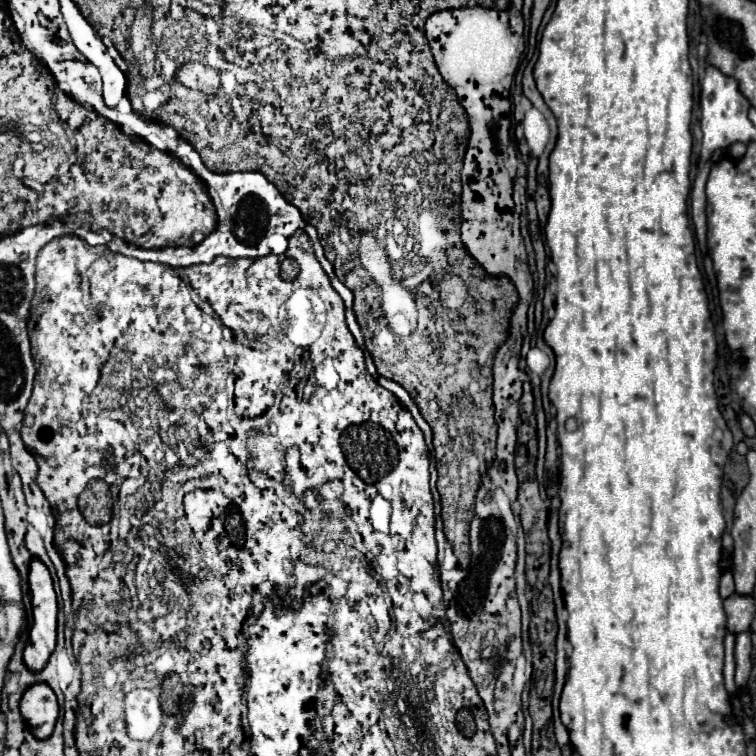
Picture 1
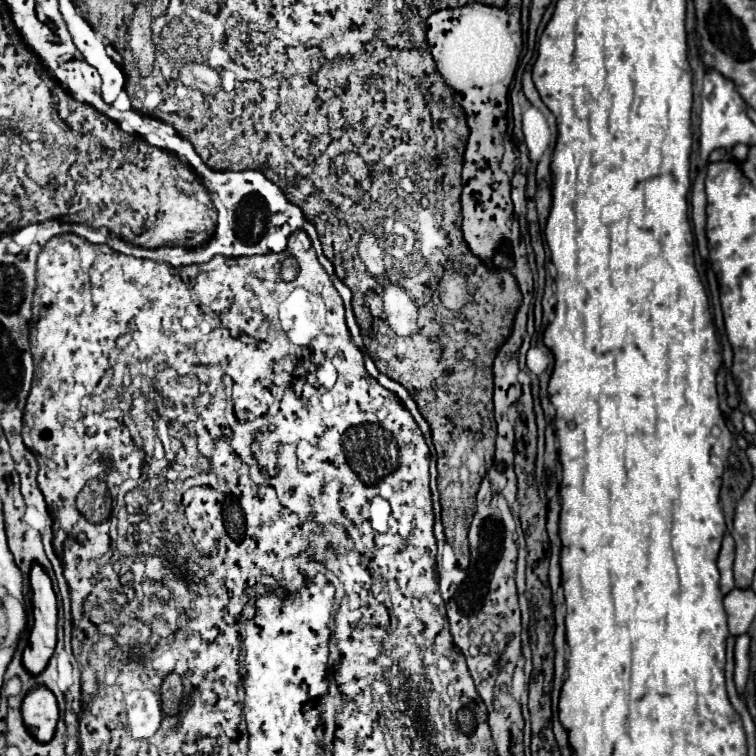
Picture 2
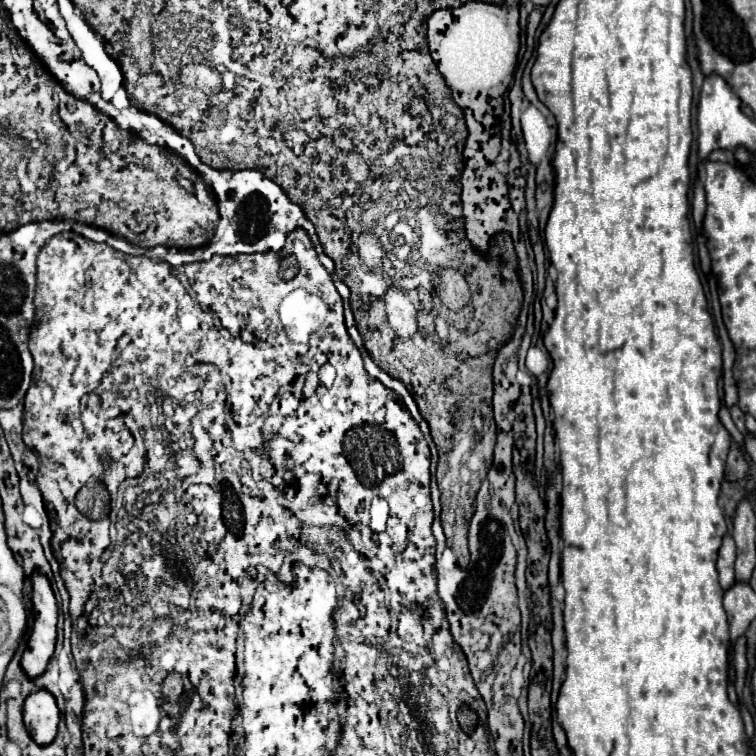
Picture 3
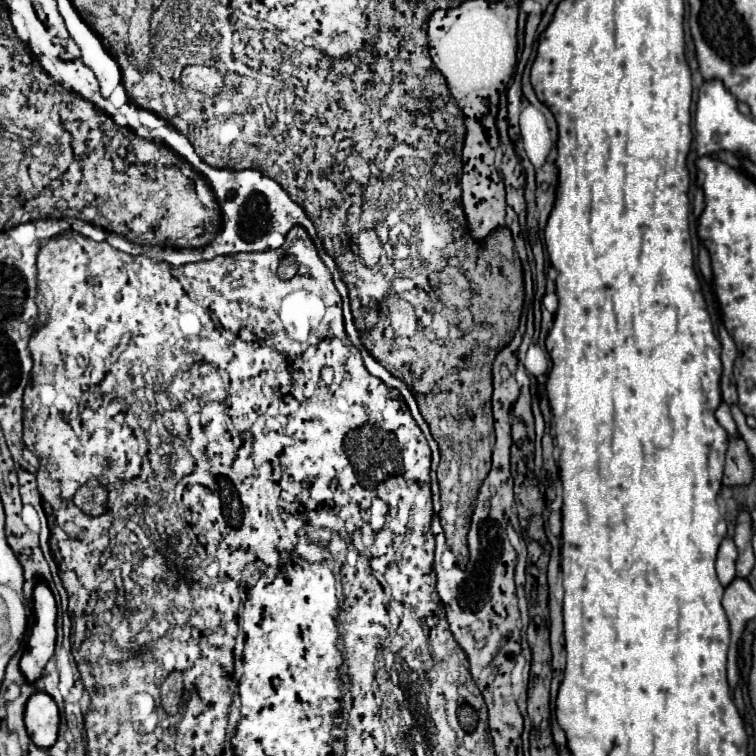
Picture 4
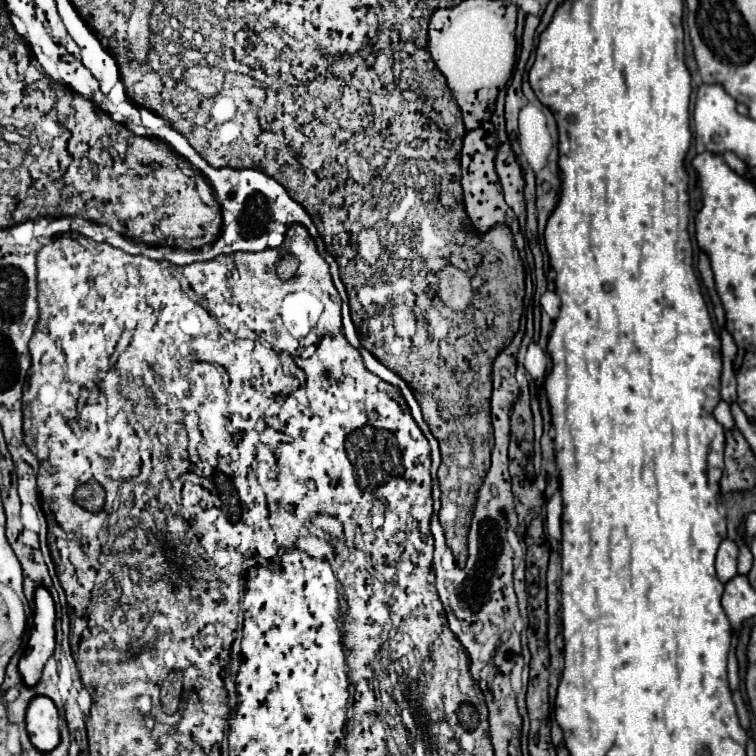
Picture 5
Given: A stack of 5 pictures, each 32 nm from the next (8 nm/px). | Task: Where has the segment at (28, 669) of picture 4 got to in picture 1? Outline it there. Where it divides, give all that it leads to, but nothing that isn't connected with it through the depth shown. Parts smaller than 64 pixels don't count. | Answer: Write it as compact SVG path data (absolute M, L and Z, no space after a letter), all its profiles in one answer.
M40 560L30 562L30 594L34 608L34 624L28 646L24 648L24 664L30 672L40 672L56 646L56 614L58 602L48 568Z

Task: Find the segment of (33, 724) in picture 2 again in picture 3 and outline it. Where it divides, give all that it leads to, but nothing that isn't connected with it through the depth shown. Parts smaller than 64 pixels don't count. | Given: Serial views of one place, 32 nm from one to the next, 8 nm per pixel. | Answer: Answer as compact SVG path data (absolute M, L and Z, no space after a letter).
M38 690L24 702L24 724L32 740L40 746L48 746L56 738L60 712L50 692Z

